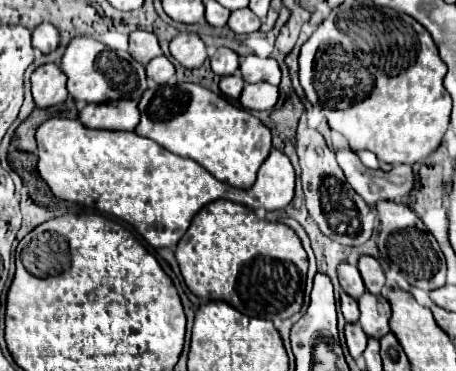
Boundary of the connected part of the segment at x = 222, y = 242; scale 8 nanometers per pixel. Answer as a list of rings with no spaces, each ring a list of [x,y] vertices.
[[[227,199],[205,205],[177,243],[175,257],[193,295],[225,301],[243,315],[269,321],[289,319],[303,305],[307,253],[299,237],[283,223],[259,219],[245,205]]]

